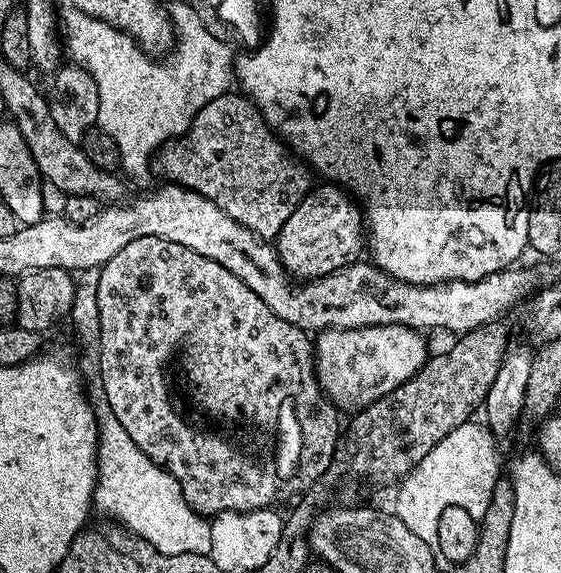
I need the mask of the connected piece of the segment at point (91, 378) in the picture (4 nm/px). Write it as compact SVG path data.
M86 272L86 277L76 277L74 282L74 298L72 307L68 314L68 322L74 328L74 337L78 340L78 345L82 348L82 358L76 361L80 376L88 390L88 400L94 406L94 418L98 420L98 484L94 490L93 504L98 505L107 513L107 518L121 523L130 532L142 537L156 551L167 553L168 555L180 555L181 553L205 553L209 554L212 547L212 531L210 521L202 514L194 512L194 509L184 499L184 495L176 480L167 469L161 469L132 439L128 439L128 431L120 427L120 419L112 415L112 407L108 407L106 392L102 390L102 372L100 371L100 309L96 303L96 292L94 291L94 273Z

